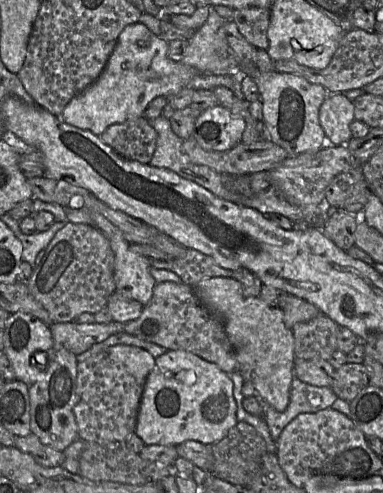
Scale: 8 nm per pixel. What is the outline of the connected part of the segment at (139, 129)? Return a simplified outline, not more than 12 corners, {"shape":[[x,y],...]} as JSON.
{"shape":[[144,117],[110,125],[100,139],[149,164],[157,132]]}

